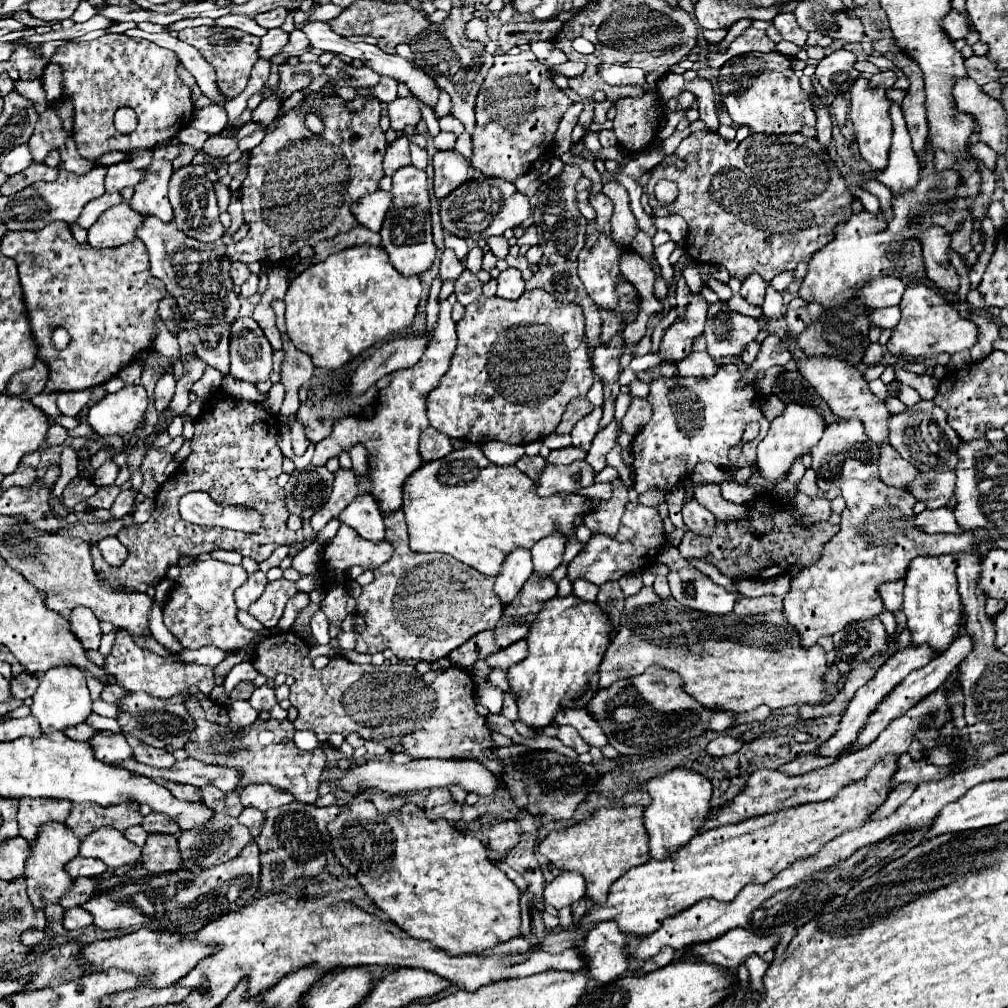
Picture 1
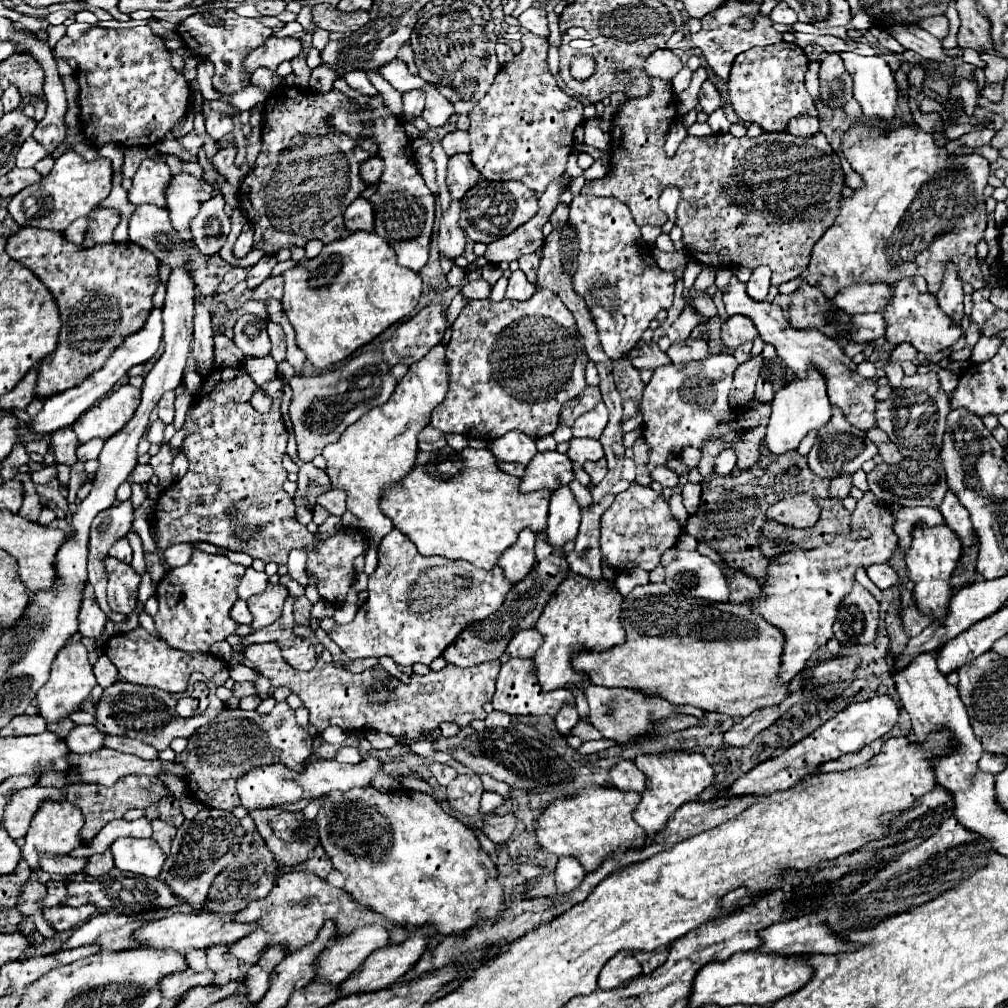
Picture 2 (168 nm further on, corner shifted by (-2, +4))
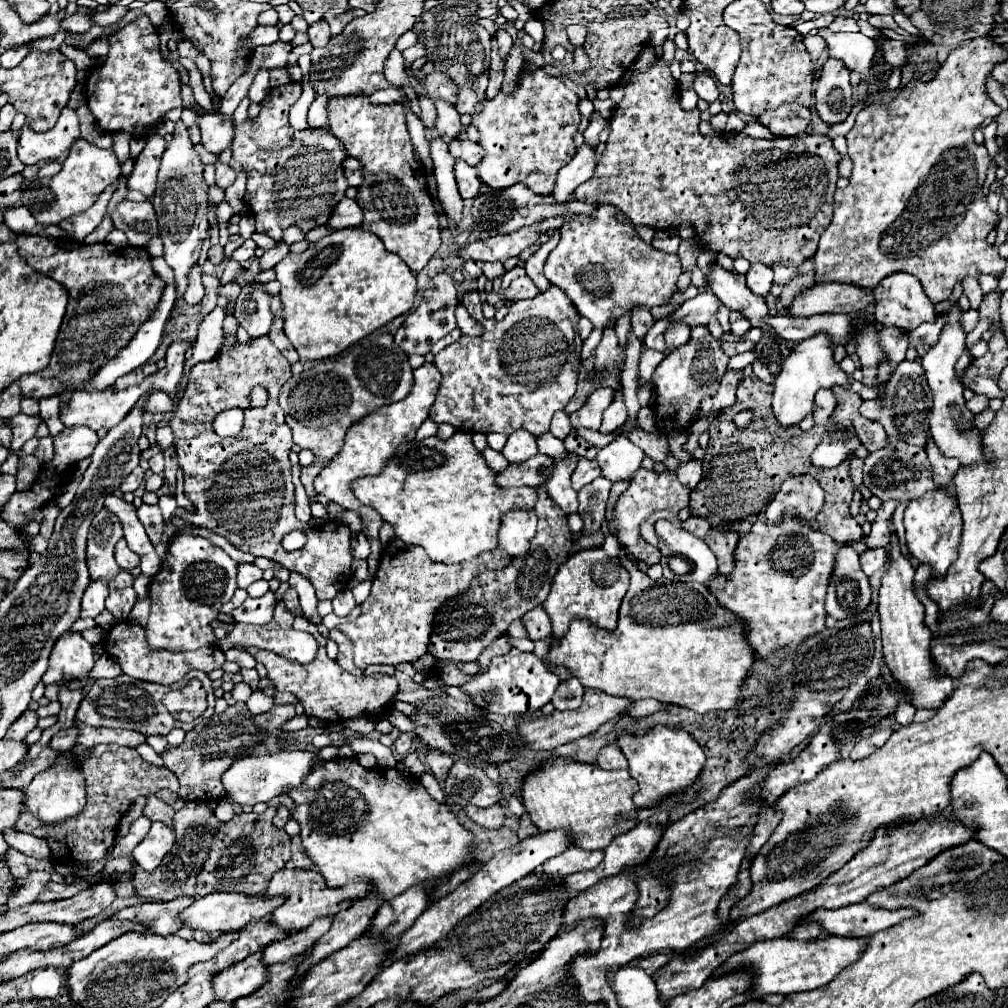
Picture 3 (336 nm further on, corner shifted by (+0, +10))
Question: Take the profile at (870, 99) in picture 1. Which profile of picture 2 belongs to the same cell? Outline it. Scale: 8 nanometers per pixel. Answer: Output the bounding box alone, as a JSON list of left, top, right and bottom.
[840,53,898,121]

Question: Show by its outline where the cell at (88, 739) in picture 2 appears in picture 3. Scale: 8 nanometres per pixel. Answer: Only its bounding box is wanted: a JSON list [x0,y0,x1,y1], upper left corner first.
[50,727,78,751]

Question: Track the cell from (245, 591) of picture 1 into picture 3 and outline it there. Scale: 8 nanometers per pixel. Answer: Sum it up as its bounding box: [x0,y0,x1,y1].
[238,563,262,589]

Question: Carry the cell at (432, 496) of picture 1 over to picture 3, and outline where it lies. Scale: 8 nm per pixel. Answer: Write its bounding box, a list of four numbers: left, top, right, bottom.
[350,431,536,563]

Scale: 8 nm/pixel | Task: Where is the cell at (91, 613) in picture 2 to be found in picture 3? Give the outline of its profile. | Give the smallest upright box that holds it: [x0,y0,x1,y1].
[80,581,108,617]

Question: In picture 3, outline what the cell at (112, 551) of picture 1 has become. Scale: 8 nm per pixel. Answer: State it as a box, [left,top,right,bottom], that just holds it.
[116,541,140,569]

